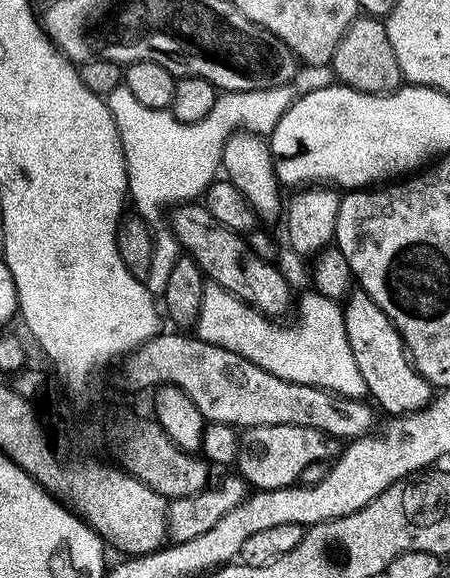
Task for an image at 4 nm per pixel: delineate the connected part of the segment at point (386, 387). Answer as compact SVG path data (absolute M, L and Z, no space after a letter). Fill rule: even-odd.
M355 288L348 293L342 303L345 334L357 362L357 369L367 385L367 393L375 397L374 405L380 411L388 410L388 415L402 416L422 410L433 397L433 387L422 378L407 352L399 330L385 316L385 312L366 292Z

